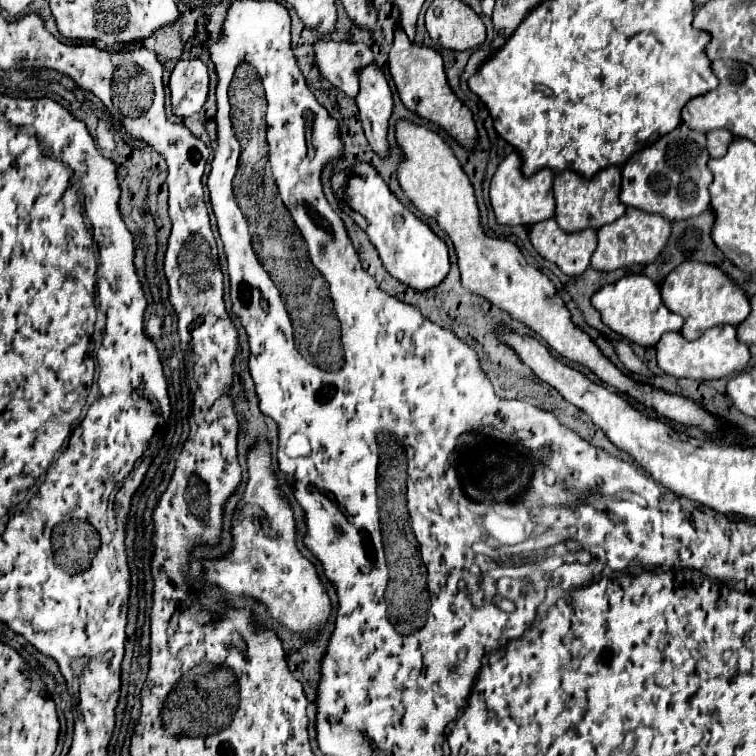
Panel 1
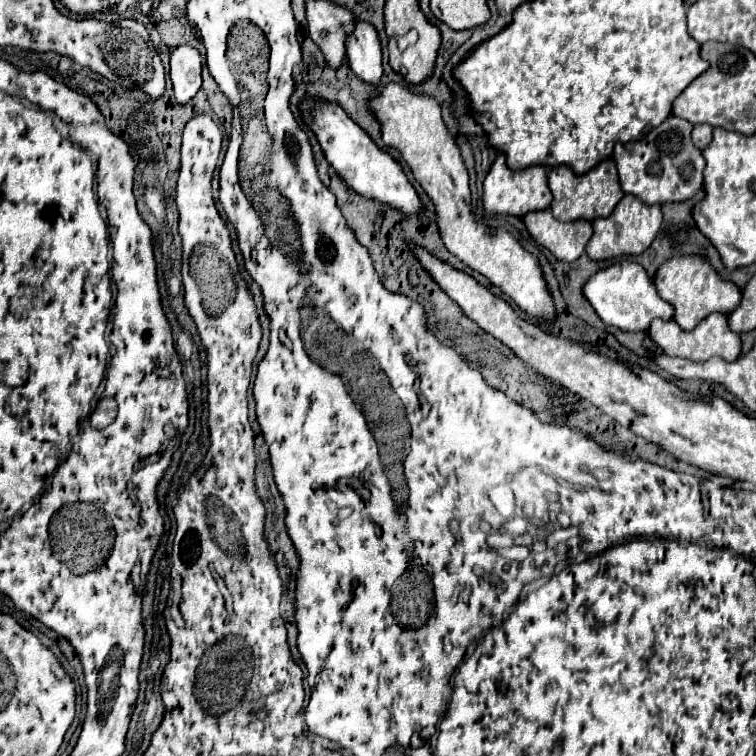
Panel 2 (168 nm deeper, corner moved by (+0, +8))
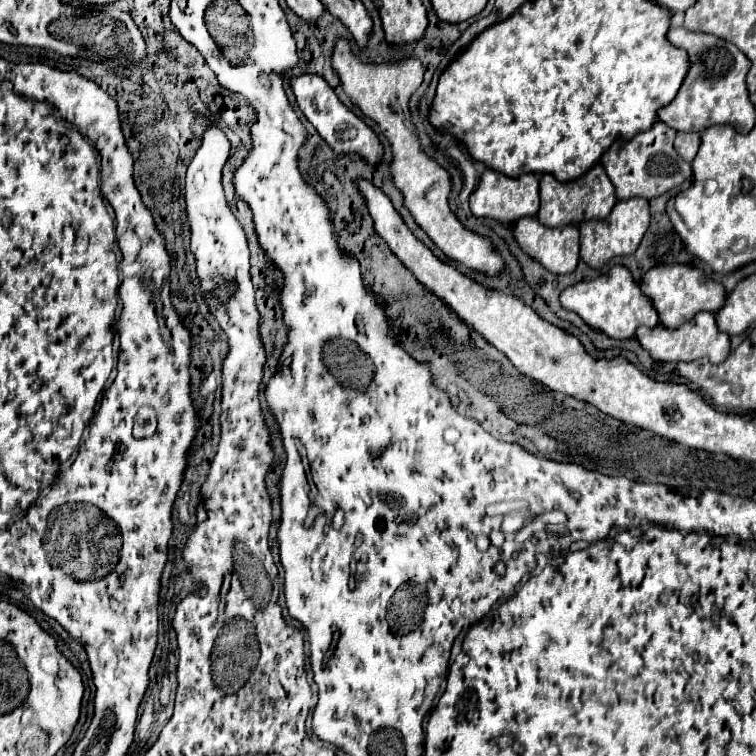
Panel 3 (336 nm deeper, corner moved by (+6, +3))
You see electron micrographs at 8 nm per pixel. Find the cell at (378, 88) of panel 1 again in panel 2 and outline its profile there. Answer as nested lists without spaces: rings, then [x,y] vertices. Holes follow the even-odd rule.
[[[357,22],[353,36],[347,40],[347,64],[365,84],[377,86],[383,76],[379,36],[371,24]]]

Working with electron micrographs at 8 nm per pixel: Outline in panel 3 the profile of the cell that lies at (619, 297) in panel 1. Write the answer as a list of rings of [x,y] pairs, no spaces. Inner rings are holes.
[[[613,265],[605,275],[591,281],[579,281],[561,291],[561,305],[575,311],[593,331],[605,333],[611,339],[629,339],[635,335],[639,325],[653,327],[659,323],[657,311],[651,301],[641,293],[639,285],[633,281],[631,273],[623,265]]]

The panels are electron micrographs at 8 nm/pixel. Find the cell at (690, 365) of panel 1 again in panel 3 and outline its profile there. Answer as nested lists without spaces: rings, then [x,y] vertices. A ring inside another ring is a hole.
[[[701,311],[691,321],[681,325],[679,329],[667,329],[663,325],[655,327],[639,327],[637,341],[655,361],[695,361],[699,357],[707,357],[713,365],[719,365],[723,357],[729,355],[729,335],[717,329],[715,315]]]

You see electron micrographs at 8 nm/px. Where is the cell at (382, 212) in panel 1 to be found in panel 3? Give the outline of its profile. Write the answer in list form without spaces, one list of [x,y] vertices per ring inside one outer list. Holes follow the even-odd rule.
[[[303,73],[299,77],[291,79],[291,89],[297,97],[297,105],[303,111],[303,115],[307,117],[307,121],[317,129],[317,133],[331,145],[331,149],[335,153],[355,153],[361,155],[369,165],[375,165],[381,155],[381,143],[379,137],[375,135],[375,131],[363,121],[359,119],[335,93],[335,89],[331,85],[327,85],[327,81],[321,75],[309,75]]]

